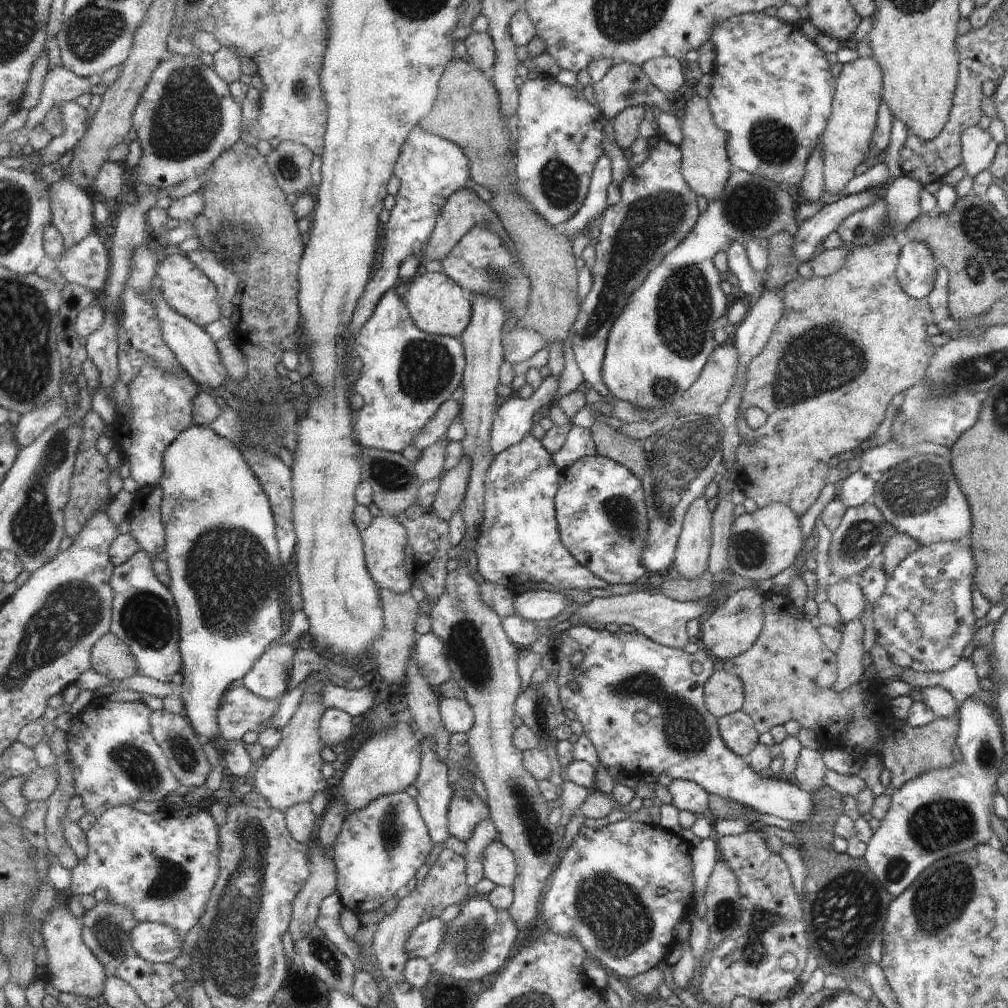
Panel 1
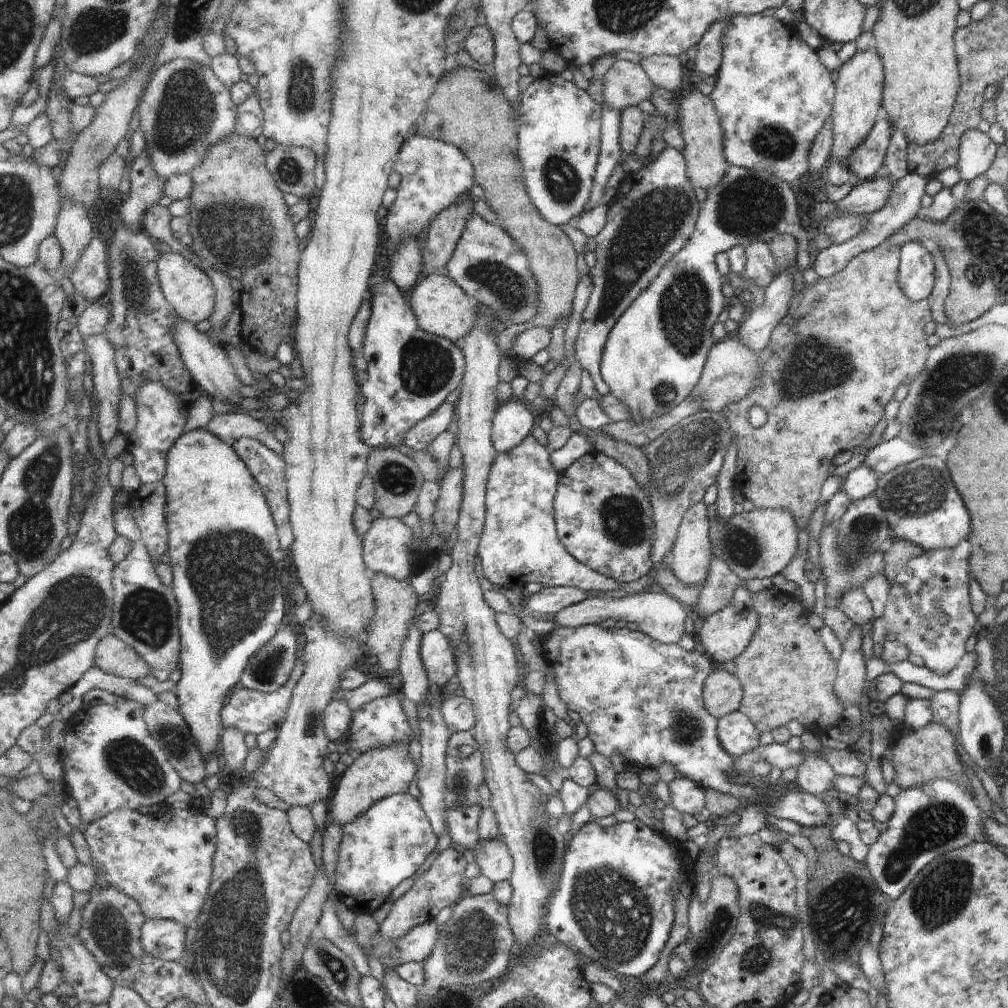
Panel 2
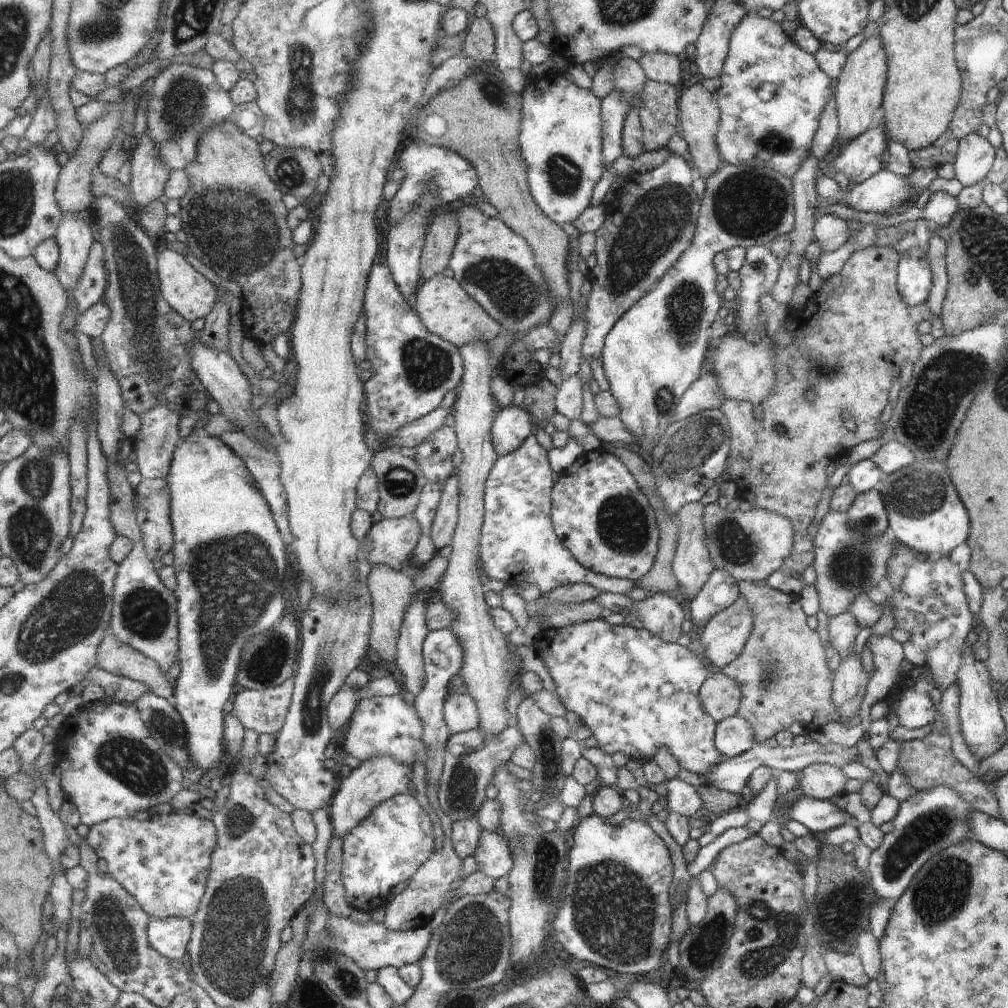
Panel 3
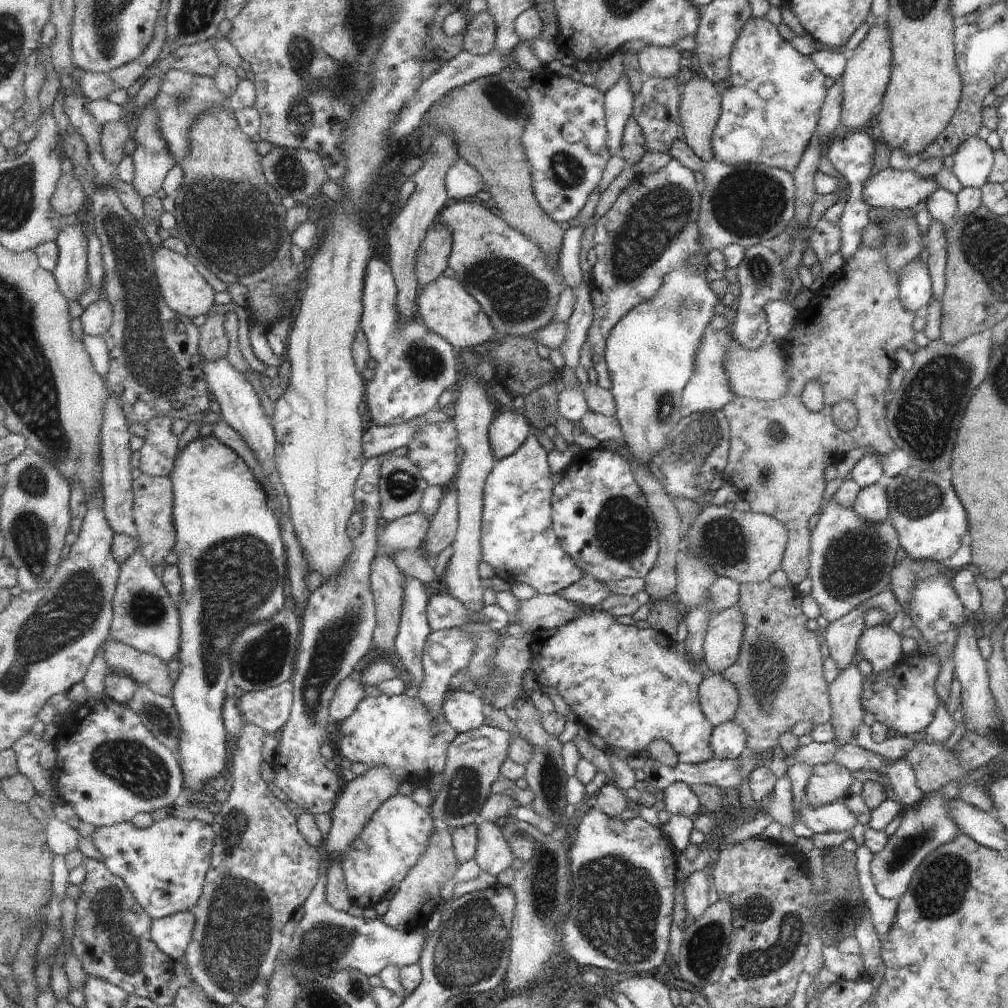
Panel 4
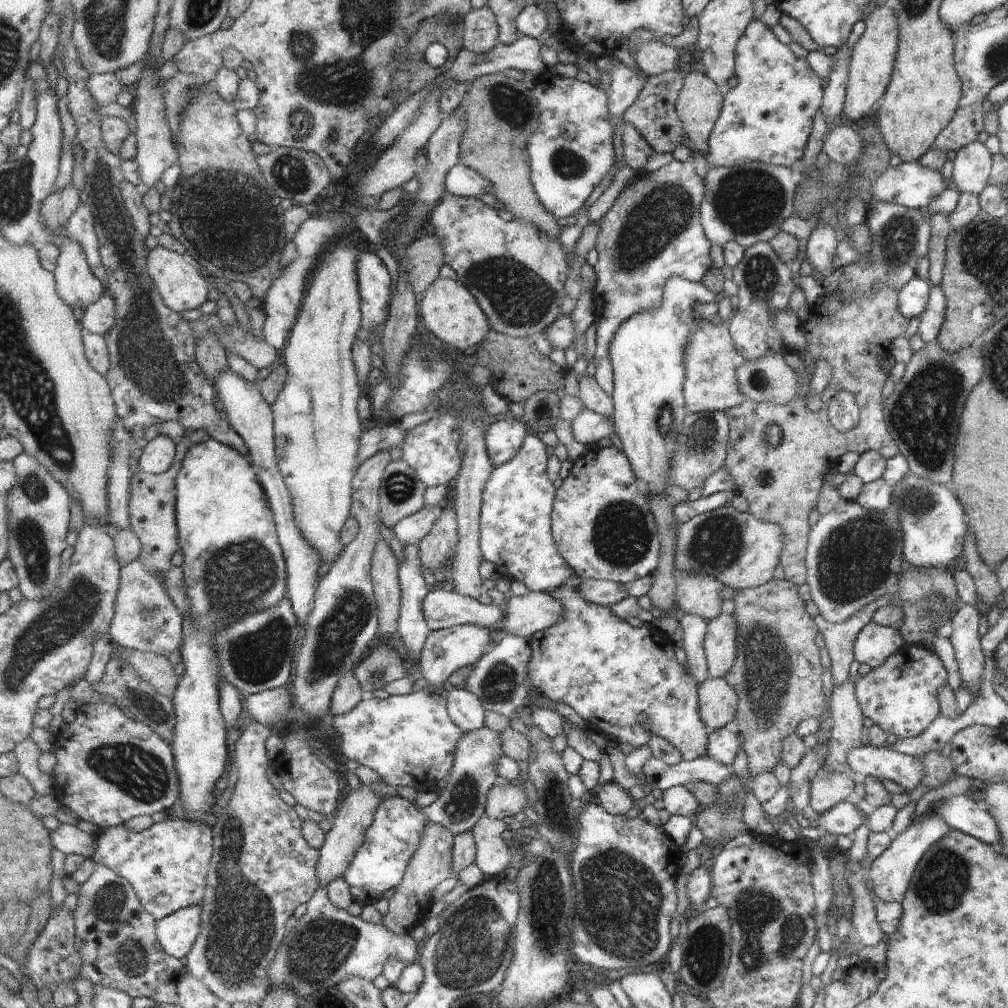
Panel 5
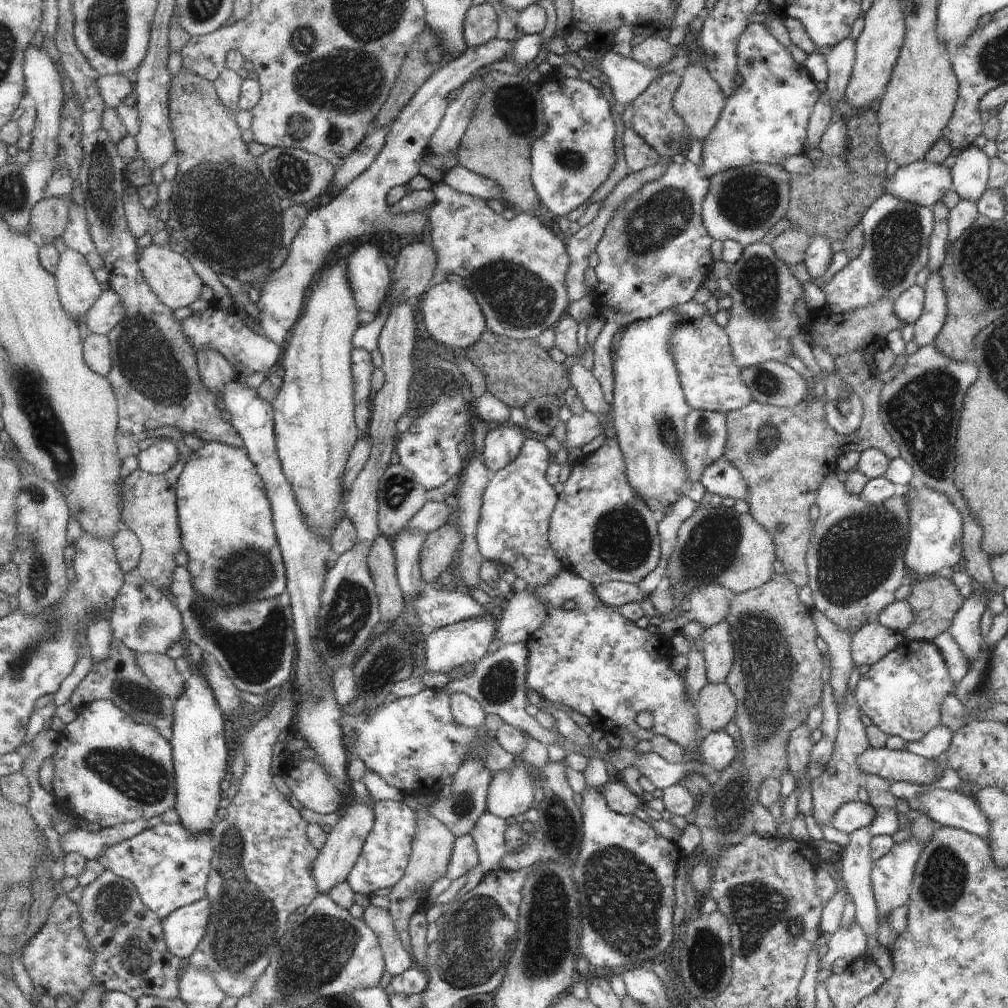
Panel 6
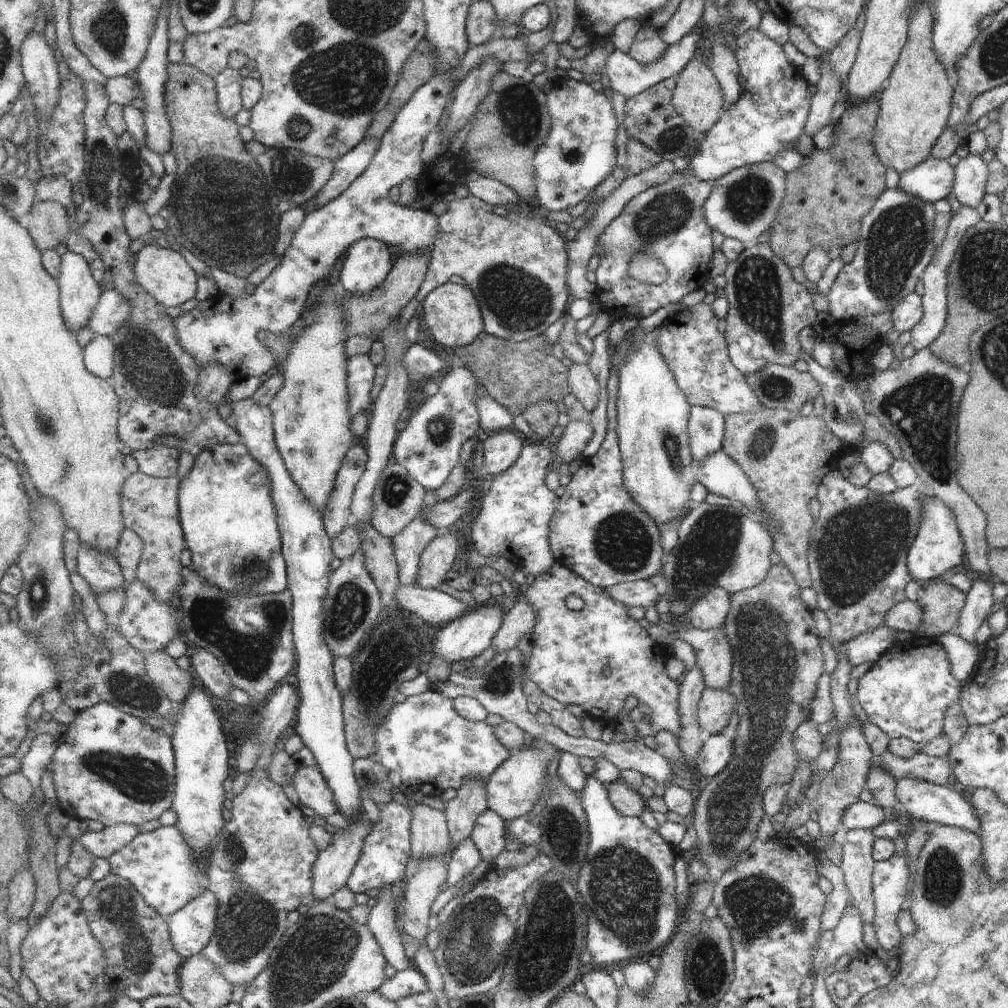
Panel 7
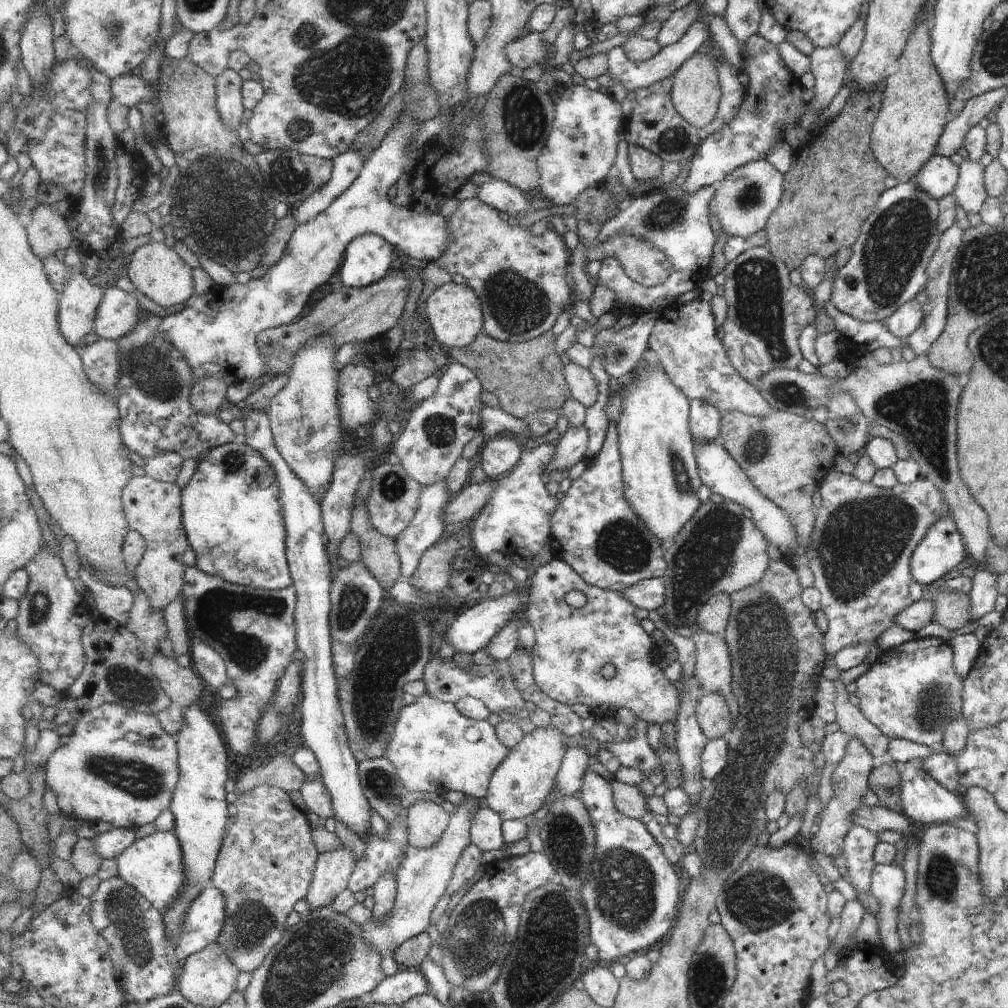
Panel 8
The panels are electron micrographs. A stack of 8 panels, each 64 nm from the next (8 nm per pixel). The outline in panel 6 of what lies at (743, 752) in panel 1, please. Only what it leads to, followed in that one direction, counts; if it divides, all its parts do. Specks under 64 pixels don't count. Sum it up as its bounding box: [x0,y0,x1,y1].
[694,729,737,772]

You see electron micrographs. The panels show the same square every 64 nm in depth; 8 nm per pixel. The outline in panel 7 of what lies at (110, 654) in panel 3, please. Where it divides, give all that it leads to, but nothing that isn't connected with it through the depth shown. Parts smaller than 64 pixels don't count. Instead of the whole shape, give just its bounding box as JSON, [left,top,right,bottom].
[144,650,196,704]

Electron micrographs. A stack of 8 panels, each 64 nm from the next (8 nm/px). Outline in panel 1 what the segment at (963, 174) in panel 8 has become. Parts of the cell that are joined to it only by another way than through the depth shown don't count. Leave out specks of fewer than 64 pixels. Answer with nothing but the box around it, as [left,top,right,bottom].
[960,125,997,178]

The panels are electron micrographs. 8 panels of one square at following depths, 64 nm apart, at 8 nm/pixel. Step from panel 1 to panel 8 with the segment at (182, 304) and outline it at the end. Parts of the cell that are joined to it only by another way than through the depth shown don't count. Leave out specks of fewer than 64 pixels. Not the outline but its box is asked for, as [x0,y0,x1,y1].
[125,237,195,308]

